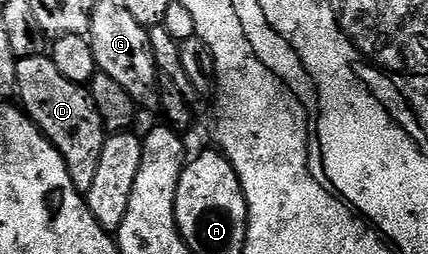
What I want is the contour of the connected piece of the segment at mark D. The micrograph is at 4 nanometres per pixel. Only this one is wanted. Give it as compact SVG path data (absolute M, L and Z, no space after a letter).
M49 56L17 59L16 97L21 98L20 109L29 115L29 119L39 127L46 140L63 156L77 191L83 196L88 195L91 183L95 181L95 171L99 168L99 156L103 152L103 144L107 137L105 125L101 122L92 98L78 83L67 80L63 76L63 72L59 72L59 68L55 68L52 57Z

